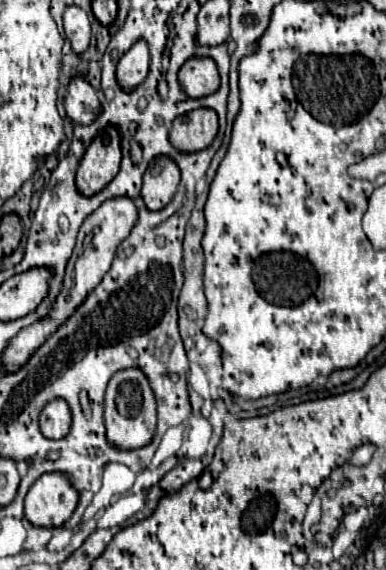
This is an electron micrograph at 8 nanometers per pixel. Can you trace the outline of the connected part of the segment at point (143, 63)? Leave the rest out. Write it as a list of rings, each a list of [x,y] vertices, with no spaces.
[[[139,39],[119,61],[117,65],[117,81],[123,89],[133,89],[143,83],[149,73],[149,47],[143,39]]]

